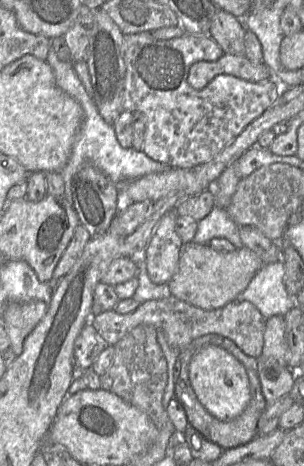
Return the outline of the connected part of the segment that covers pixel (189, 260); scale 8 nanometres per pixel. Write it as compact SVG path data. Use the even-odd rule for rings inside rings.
M191 241L183 245L178 269L168 282L168 287L171 296L201 309L213 310L236 300L265 264L281 260L280 244L272 245L269 250L258 255L245 246L232 252L220 252L207 244Z

